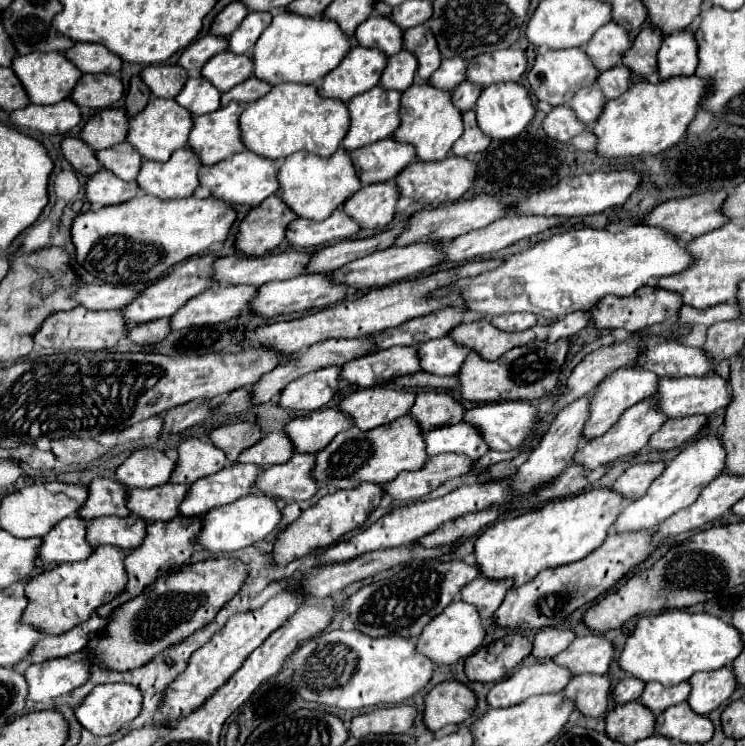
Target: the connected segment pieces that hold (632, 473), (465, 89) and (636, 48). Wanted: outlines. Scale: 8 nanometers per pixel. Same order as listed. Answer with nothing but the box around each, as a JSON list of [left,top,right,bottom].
[[611,462,663,502],[453,82,481,112],[623,26,663,78]]

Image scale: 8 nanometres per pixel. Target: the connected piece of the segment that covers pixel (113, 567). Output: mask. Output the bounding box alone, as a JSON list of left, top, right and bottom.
[23,544,127,634]

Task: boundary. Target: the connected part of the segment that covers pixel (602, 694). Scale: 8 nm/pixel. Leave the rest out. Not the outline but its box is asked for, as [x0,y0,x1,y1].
[561,676,609,716]

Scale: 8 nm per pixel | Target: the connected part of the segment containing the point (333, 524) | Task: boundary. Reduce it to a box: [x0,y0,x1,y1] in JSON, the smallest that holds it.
[273,484,385,564]

